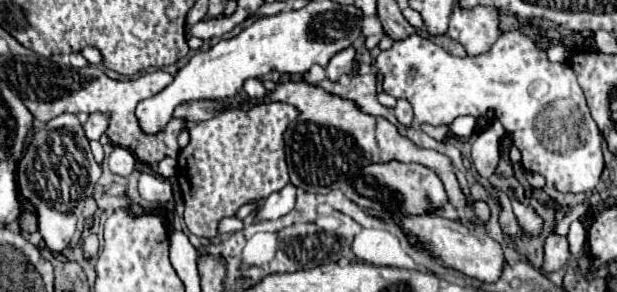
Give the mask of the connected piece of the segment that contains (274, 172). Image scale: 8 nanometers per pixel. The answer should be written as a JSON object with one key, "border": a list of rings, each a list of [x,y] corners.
{"border":[[[273,101],[273,103],[257,103],[249,109],[227,109],[209,121],[201,121],[191,125],[191,141],[185,149],[179,151],[179,167],[177,181],[185,201],[185,225],[197,237],[213,239],[219,233],[219,223],[225,217],[235,217],[237,209],[251,199],[267,199],[273,191],[283,189],[289,183],[287,163],[285,163],[285,141],[283,133],[287,125],[299,117],[299,109]]]}

